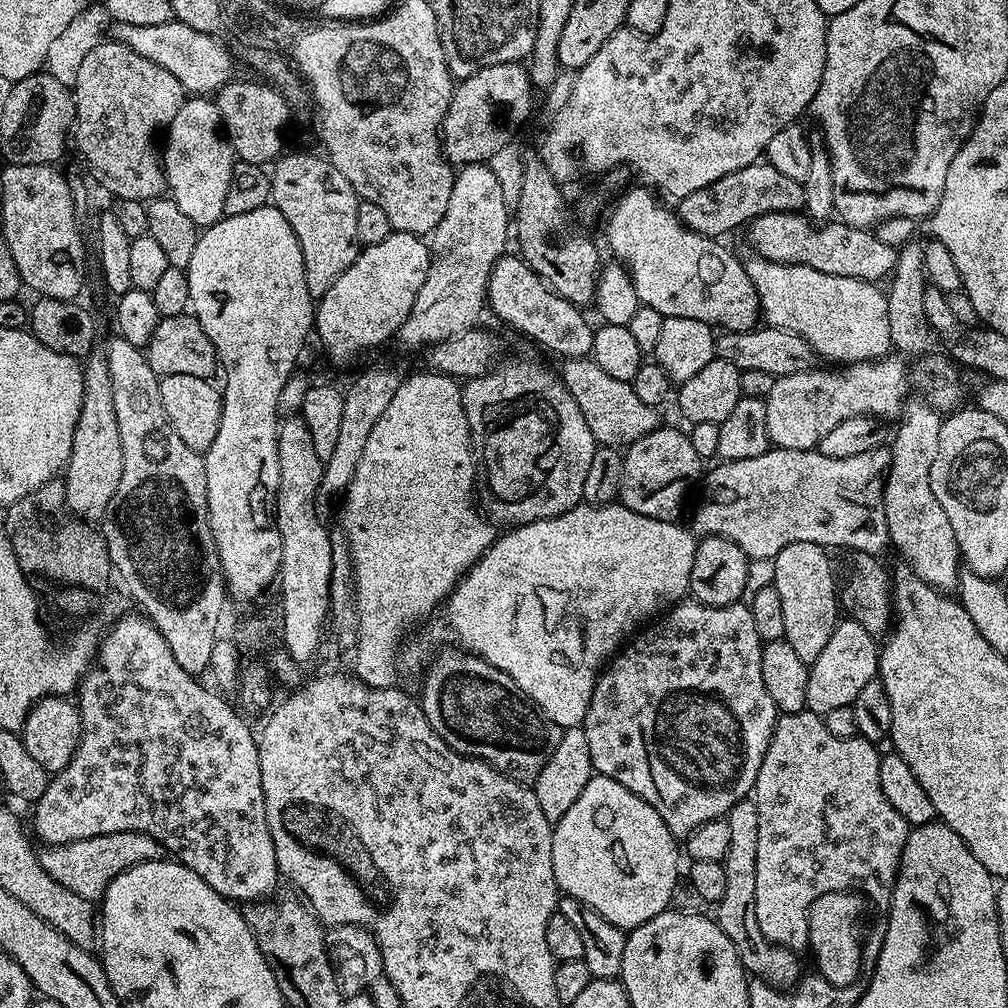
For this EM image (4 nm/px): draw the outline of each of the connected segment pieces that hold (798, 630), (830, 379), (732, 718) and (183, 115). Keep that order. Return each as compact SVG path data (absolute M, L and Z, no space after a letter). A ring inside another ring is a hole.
M794 541L777 554L774 560L772 583L782 598L782 610L786 621L784 640L798 653L802 662L811 665L822 654L826 641L838 623L838 580L832 573L829 549L823 544Z
M889 354L879 360L867 360L861 364L849 364L841 367L840 372L827 372L824 368L813 366L805 372L777 376L770 394L764 397L766 406L766 430L768 439L775 447L789 448L799 452L815 449L842 418L851 416L875 416L885 422L891 421L891 416L899 417L906 407L908 396L908 368L899 355Z
M685 598L667 609L663 616L664 620L657 619L655 623L648 626L653 626L653 628L645 627L643 630L637 631L608 661L606 667L601 671L600 677L596 679L594 694L590 698L590 710L586 710L586 718L582 727L586 734L586 742L590 746L590 762L593 773L606 778L614 778L614 782L618 782L622 786L626 786L626 790L638 794L638 798L642 798L647 804L654 806L654 810L658 810L658 818L662 818L662 822L666 822L666 826L672 831L673 836L684 838L706 822L727 817L730 809L755 789L758 770L762 770L762 758L766 758L770 738L776 729L778 713L774 706L774 698L770 698L770 694L766 694L766 682L762 682L764 644L758 630L754 627L754 614L750 614L747 603L737 602L726 606L710 606L698 600Z
M200 94L185 99L178 114L174 114L174 122L167 126L162 159L170 199L182 214L186 214L186 218L190 218L190 222L196 224L197 229L203 230L224 219L226 193L230 190L230 178L237 158L222 131L220 112L211 99Z

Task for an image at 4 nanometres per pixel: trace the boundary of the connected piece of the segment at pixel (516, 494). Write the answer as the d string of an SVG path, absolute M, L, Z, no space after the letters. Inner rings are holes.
M536 360L504 363L497 363L491 372L471 377L463 385L462 402L476 458L479 507L493 525L515 526L561 516L581 503L582 485L598 445L590 426L586 426L586 418L582 418L582 410L578 410L578 402L570 398L553 369L551 372Z

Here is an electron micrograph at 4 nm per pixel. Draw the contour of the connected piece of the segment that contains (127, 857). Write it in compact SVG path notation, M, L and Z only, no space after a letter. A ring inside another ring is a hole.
M115 832L94 838L82 838L69 844L49 844L38 852L40 865L62 886L74 890L82 898L93 902L104 899L108 883L118 874L138 866L142 862L161 859L160 843L141 832Z

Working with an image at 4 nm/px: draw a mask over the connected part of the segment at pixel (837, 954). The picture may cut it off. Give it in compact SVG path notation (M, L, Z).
M856 890L827 892L809 908L806 917L806 940L812 943L816 968L824 975L823 983L833 989L857 983L860 976L860 915L864 912L865 897Z

